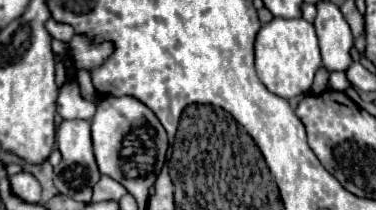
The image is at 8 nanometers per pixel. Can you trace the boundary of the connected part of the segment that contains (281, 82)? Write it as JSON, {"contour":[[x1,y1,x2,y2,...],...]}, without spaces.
{"contour":[[273,17,259,29,255,37,255,71,261,83,271,93,283,99,301,95,313,85,313,77,319,67,321,67,321,53,313,23,305,21,303,17,297,19]]}

